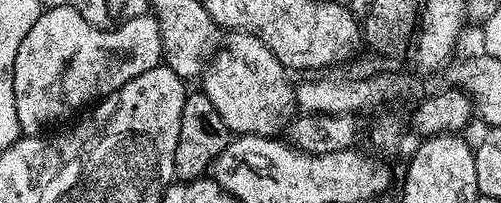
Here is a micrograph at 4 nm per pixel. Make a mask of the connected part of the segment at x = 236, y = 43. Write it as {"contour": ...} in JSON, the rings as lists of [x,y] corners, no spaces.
{"contour":[[[241,31],[239,40],[224,37],[219,57],[201,76],[201,91],[213,103],[230,133],[274,137],[280,135],[297,114],[294,85],[287,77],[286,67],[273,56],[267,45]]]}

